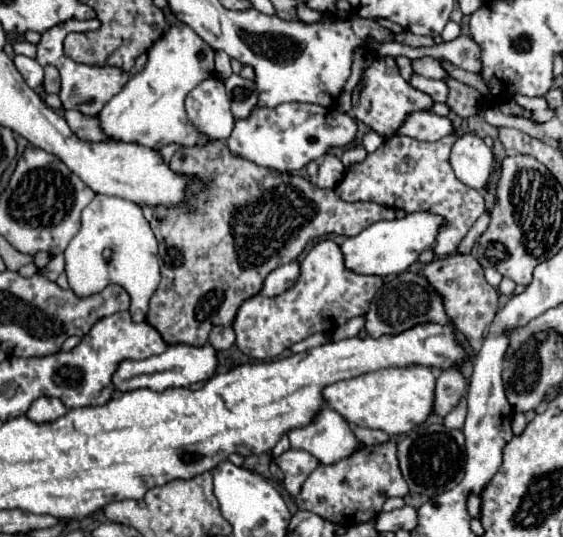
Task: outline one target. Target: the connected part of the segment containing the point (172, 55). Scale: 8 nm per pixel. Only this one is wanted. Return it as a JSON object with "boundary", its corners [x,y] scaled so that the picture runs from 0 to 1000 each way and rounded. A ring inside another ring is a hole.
{"boundary":[[[307,47],[265,88],[261,106],[254,132],[236,140],[176,210],[183,244],[201,263],[233,263],[279,281],[300,266],[368,270],[371,255],[343,236],[325,188],[346,158],[382,136],[382,95],[339,50]]]}

